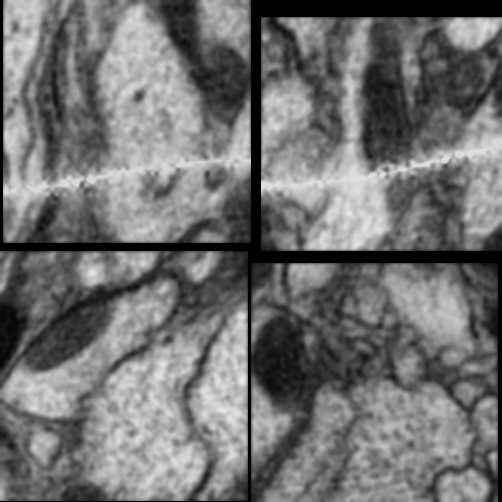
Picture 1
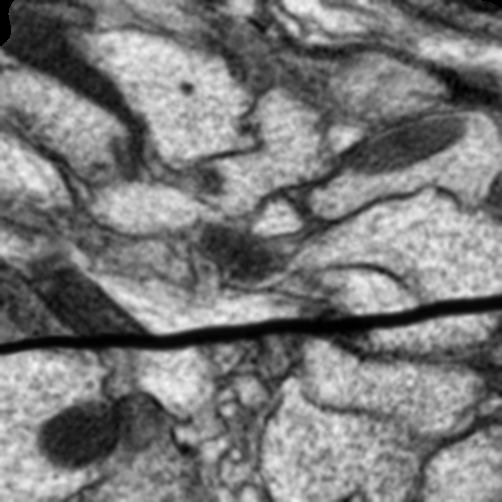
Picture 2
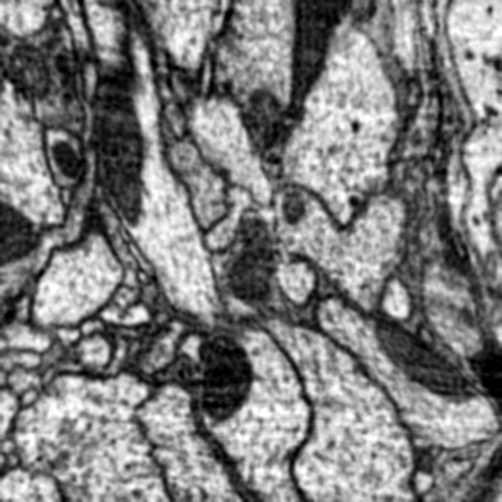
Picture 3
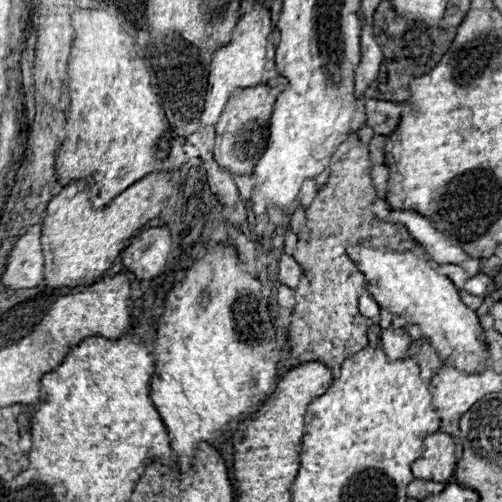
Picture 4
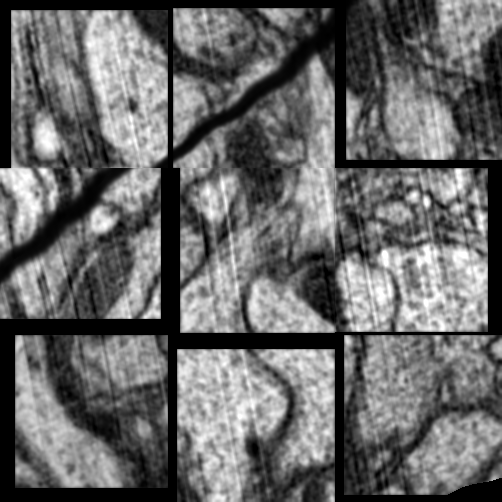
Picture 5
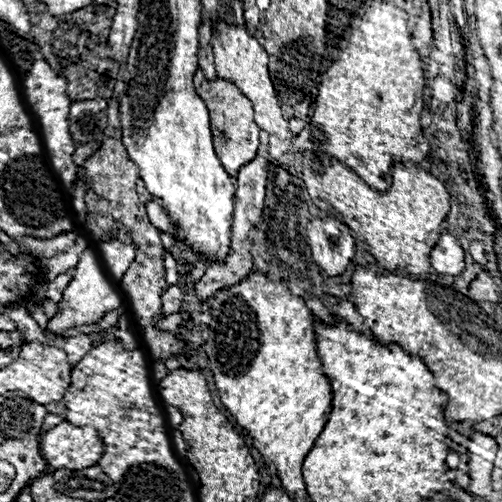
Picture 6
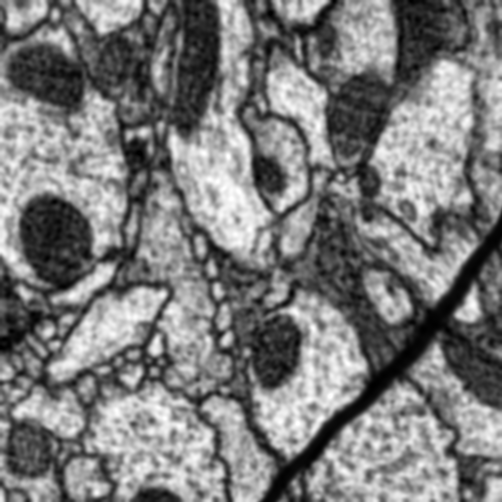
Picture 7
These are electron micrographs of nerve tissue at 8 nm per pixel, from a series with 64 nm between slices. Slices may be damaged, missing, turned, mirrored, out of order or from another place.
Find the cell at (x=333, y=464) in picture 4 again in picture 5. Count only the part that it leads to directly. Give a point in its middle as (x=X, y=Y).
(x=448, y=294)

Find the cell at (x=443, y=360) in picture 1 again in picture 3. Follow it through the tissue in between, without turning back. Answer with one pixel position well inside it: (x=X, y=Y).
(x=10, y=335)

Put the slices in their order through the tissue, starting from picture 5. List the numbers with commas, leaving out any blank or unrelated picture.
5, 2, 3, 1, 6, 7, 4

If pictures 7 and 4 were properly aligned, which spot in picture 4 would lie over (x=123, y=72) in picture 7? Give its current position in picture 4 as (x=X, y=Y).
(x=409, y=54)

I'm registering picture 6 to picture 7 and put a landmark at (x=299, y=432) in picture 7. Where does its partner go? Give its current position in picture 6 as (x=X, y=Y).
(x=269, y=404)

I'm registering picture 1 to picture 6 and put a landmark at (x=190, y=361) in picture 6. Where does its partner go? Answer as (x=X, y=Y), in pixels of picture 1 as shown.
(x=321, y=380)

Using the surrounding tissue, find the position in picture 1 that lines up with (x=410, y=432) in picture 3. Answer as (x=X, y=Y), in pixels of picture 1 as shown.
(x=94, y=405)

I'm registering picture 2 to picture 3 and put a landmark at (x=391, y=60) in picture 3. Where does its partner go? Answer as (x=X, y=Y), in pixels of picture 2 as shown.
(x=153, y=21)

